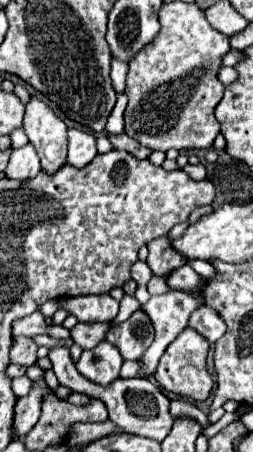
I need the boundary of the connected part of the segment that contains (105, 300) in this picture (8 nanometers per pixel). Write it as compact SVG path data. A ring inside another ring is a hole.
M93 294L93 296L69 296L59 300L65 312L73 314L79 322L109 322L117 316L119 302L109 294Z

